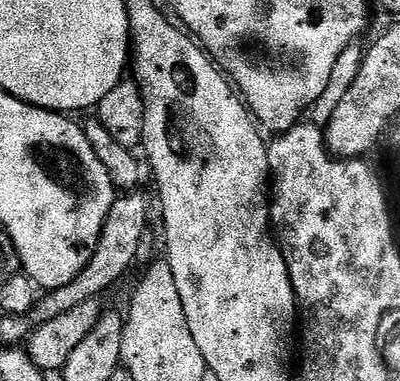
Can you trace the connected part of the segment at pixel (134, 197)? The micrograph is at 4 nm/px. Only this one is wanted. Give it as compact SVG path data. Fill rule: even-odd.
M142 190L127 191L114 201L112 210L108 210L108 218L104 218L104 226L100 230L100 238L88 266L84 266L81 274L68 286L60 286L49 294L43 295L36 304L37 319L41 322L52 322L52 318L60 318L60 314L68 314L68 310L76 310L80 302L105 297L105 292L129 270L135 267L136 250L139 249L140 237L148 227L146 220L150 216L150 204Z

